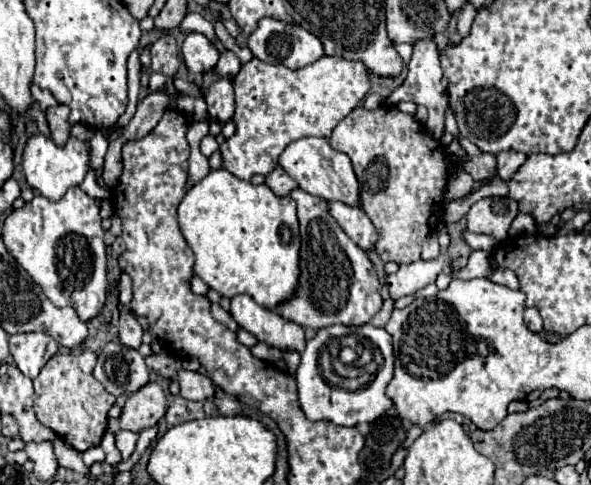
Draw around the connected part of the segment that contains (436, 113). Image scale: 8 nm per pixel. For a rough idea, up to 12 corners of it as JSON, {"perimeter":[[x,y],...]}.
{"perimeter":[[434,38],[414,42],[408,76],[386,104],[428,108],[426,130],[440,138],[448,94]]}

